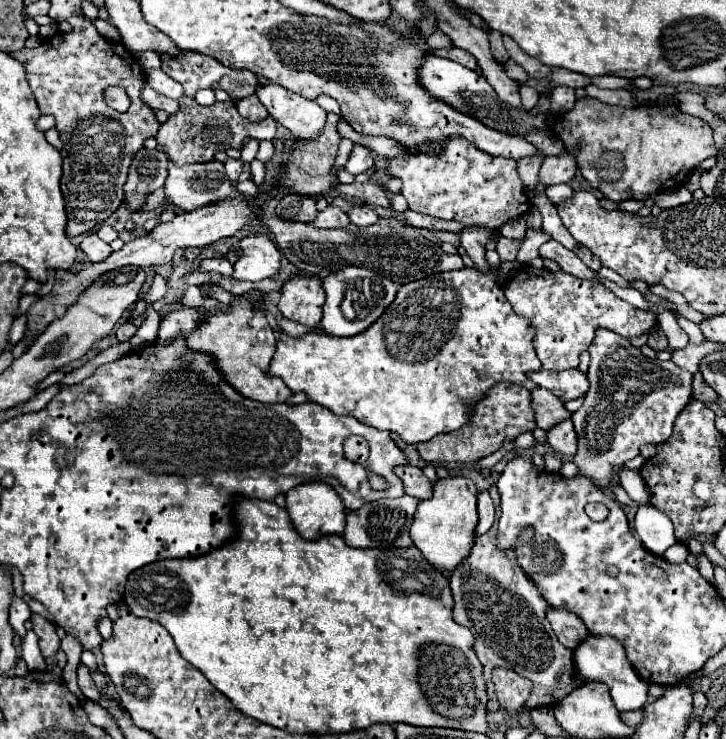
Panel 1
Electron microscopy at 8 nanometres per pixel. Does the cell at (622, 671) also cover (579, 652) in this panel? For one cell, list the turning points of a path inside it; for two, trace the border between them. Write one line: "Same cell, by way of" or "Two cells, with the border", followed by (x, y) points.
Same cell, by way of (617, 668)

